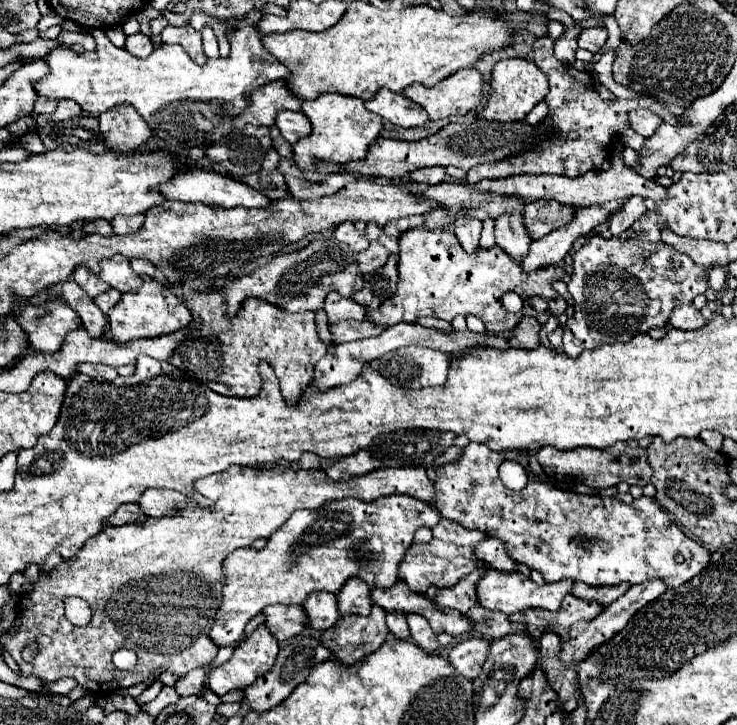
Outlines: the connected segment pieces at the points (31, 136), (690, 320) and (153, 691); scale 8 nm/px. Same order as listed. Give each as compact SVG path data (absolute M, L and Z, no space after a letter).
M30 132L20 138L20 145L31 154L44 153L47 147L42 144L36 132Z
M685 305L685 307L675 307L675 311L671 311L669 323L671 323L671 327L675 327L675 329L691 331L691 329L703 327L707 321L703 319L703 315L701 315L699 309L695 309L693 305Z
M155 681L151 687L147 687L135 701L139 703L139 705L143 705L143 703L149 703L149 701L153 701L159 693L161 693L161 689L163 689L163 685L159 683L159 681Z

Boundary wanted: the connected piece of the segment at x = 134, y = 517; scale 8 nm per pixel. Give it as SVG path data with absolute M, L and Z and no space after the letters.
M125 503L117 509L117 513L109 519L109 525L127 525L127 523L141 523L143 519L147 519L147 515L143 515L143 511L139 511L137 503Z

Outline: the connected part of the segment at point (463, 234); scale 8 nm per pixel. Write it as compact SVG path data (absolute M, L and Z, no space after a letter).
M457 219L455 223L455 235L461 243L463 249L467 249L469 253L479 251L479 235L481 235L481 221L477 219Z

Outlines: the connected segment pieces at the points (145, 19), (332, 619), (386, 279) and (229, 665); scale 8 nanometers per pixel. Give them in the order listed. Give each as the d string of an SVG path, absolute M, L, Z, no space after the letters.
M145 5L141 11L137 11L137 13L135 13L135 17L137 17L137 19L139 19L139 23L141 23L141 33L151 35L149 21L151 21L153 17L159 17L159 15L163 15L163 13L155 9L155 7L151 7L151 5Z
M311 593L303 603L305 613L309 617L309 625L315 629L333 627L339 619L337 597L333 593Z
M391 255L381 269L365 275L365 285L363 285L363 289L359 289L353 295L353 299L365 307L371 307L371 309L375 309L383 301L387 301L395 293L397 263L399 263L397 255Z
M261 623L247 639L243 639L237 647L235 647L235 653L233 657L223 663L221 667L213 669L209 673L209 687L213 693L217 693L219 697L223 697L225 693L229 691L235 691L235 689L245 689L249 687L251 683L255 683L255 679L259 675L265 675L267 671L271 671L271 667L275 665L275 659L277 659L277 653L279 653L279 645L277 645L277 639L267 631L267 627Z

